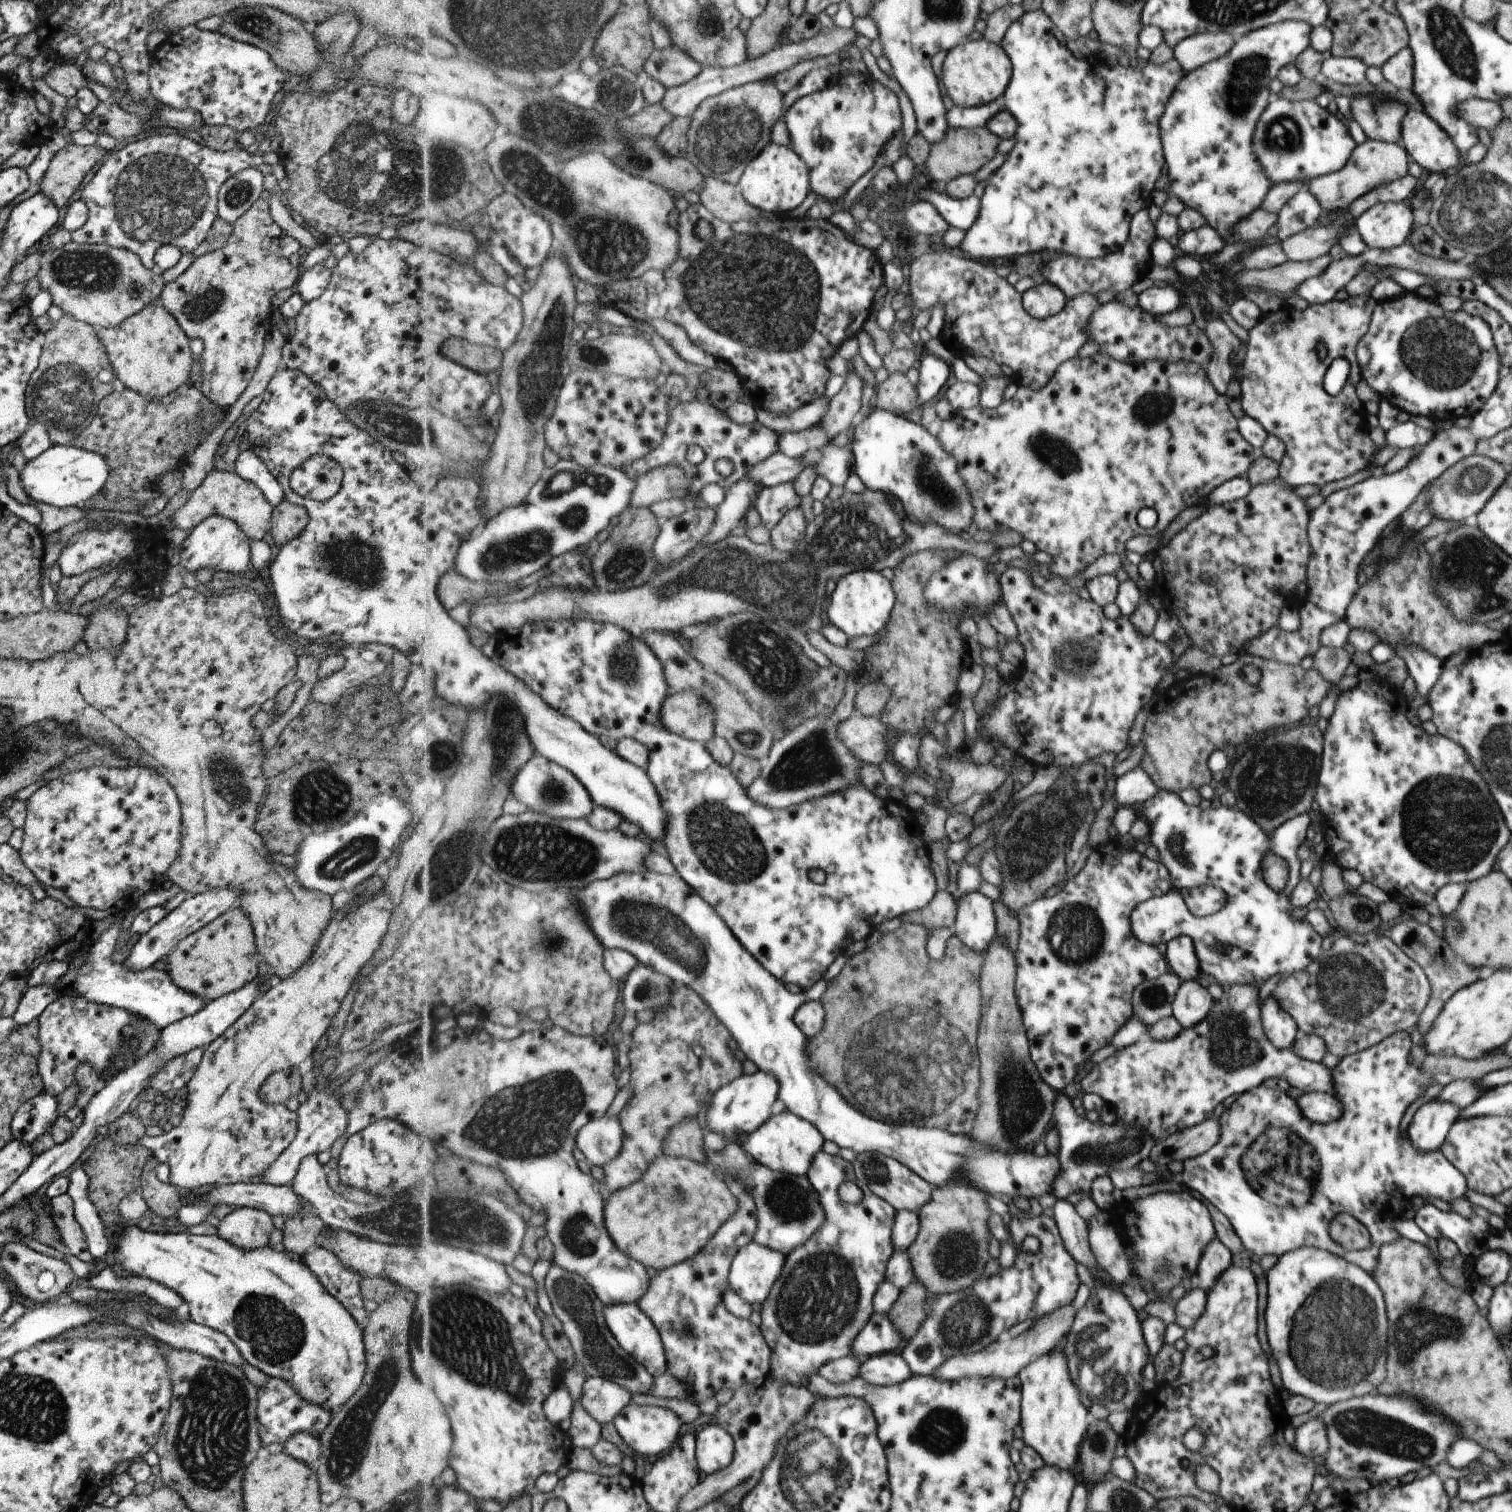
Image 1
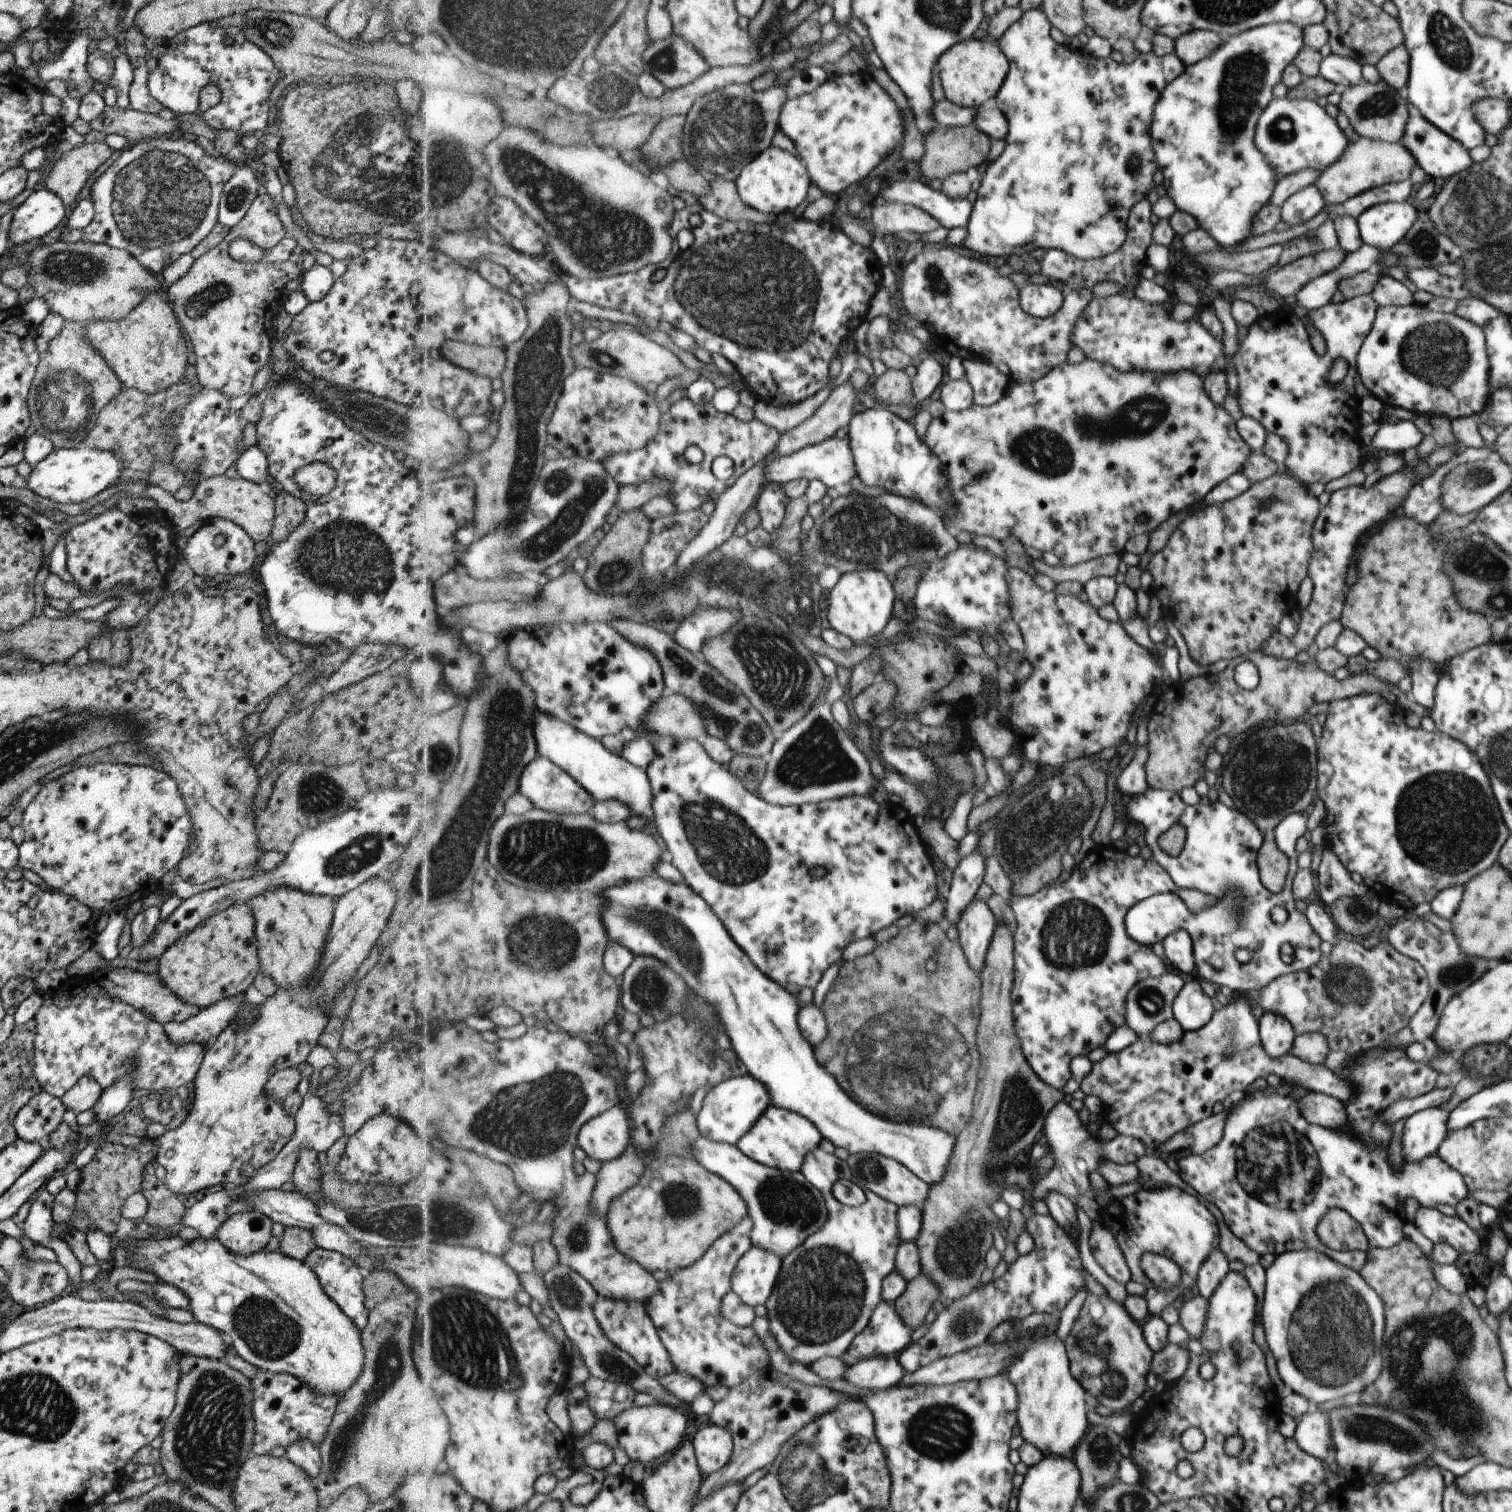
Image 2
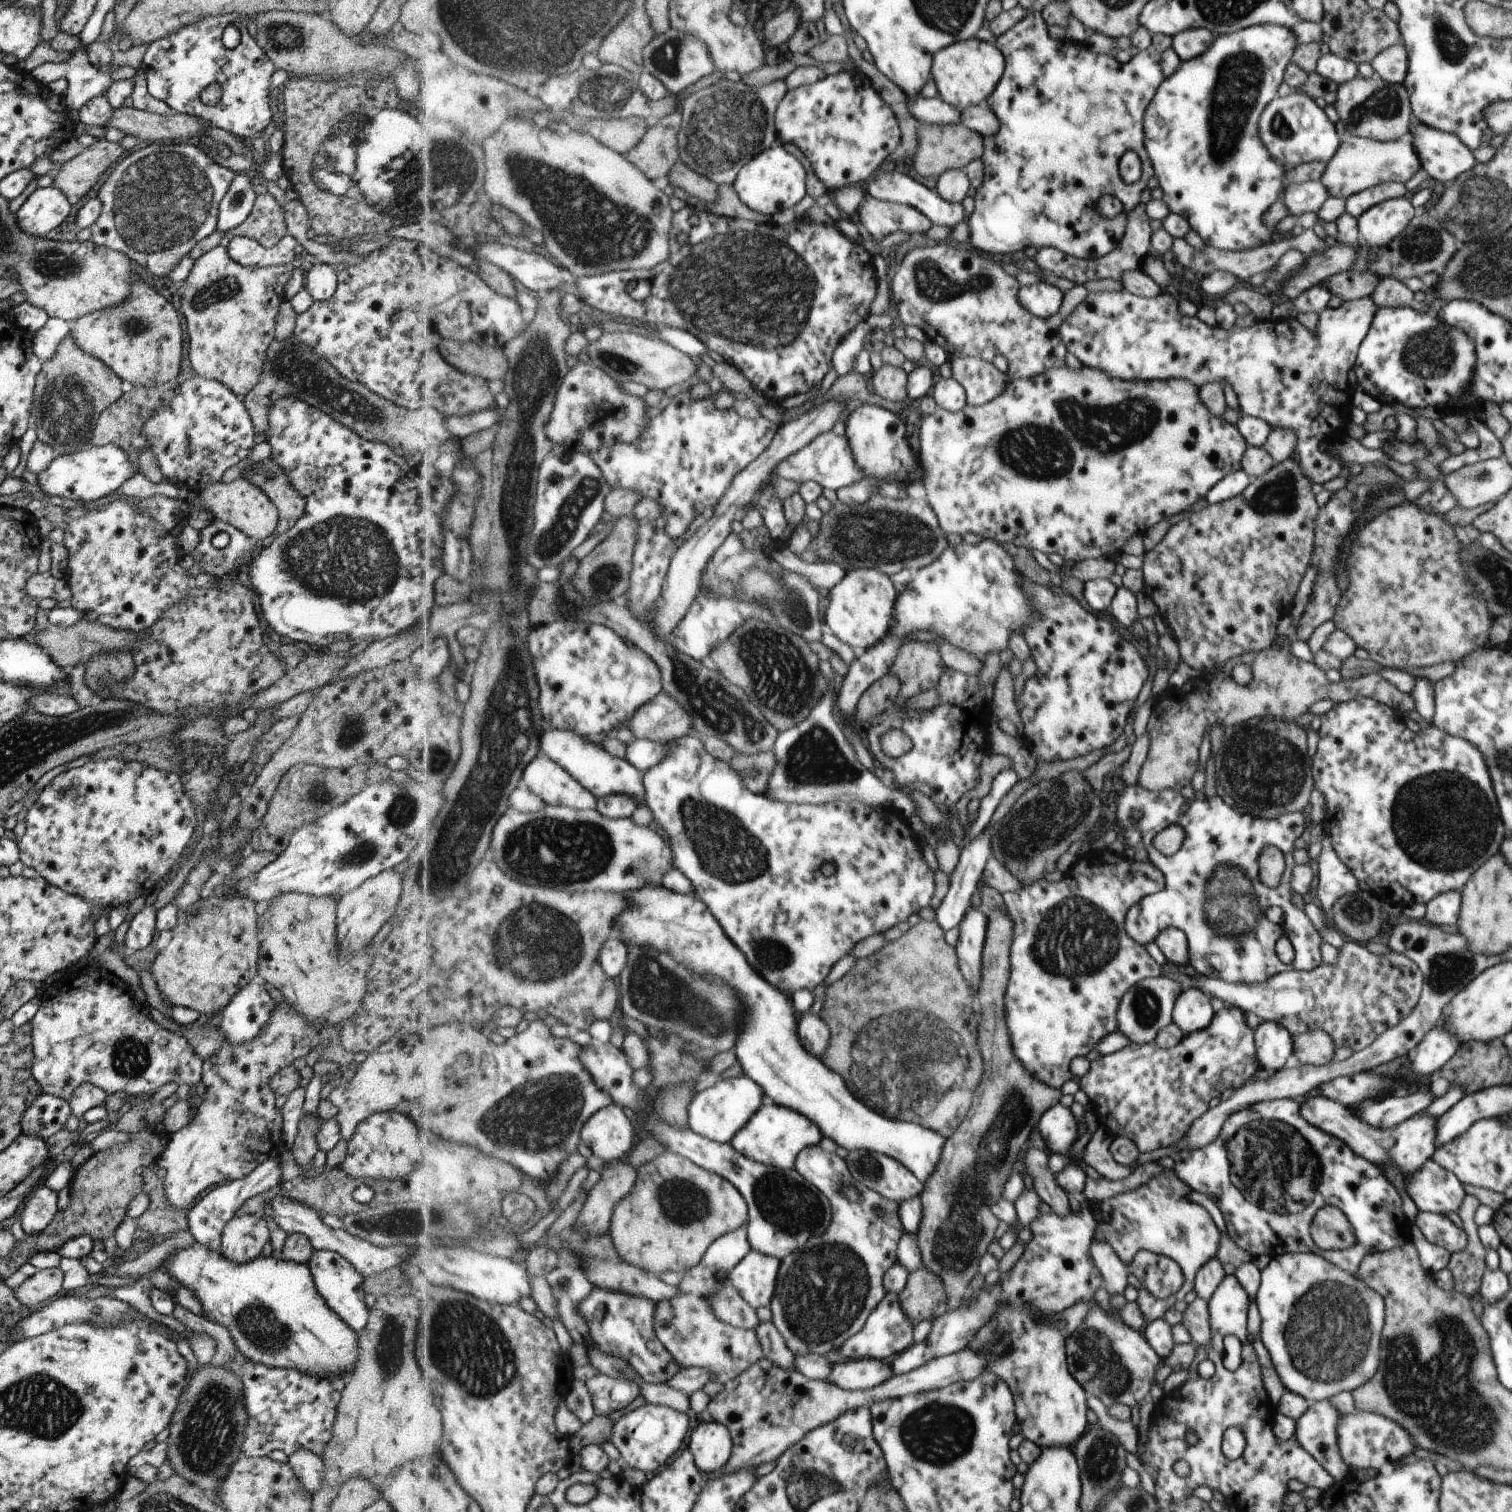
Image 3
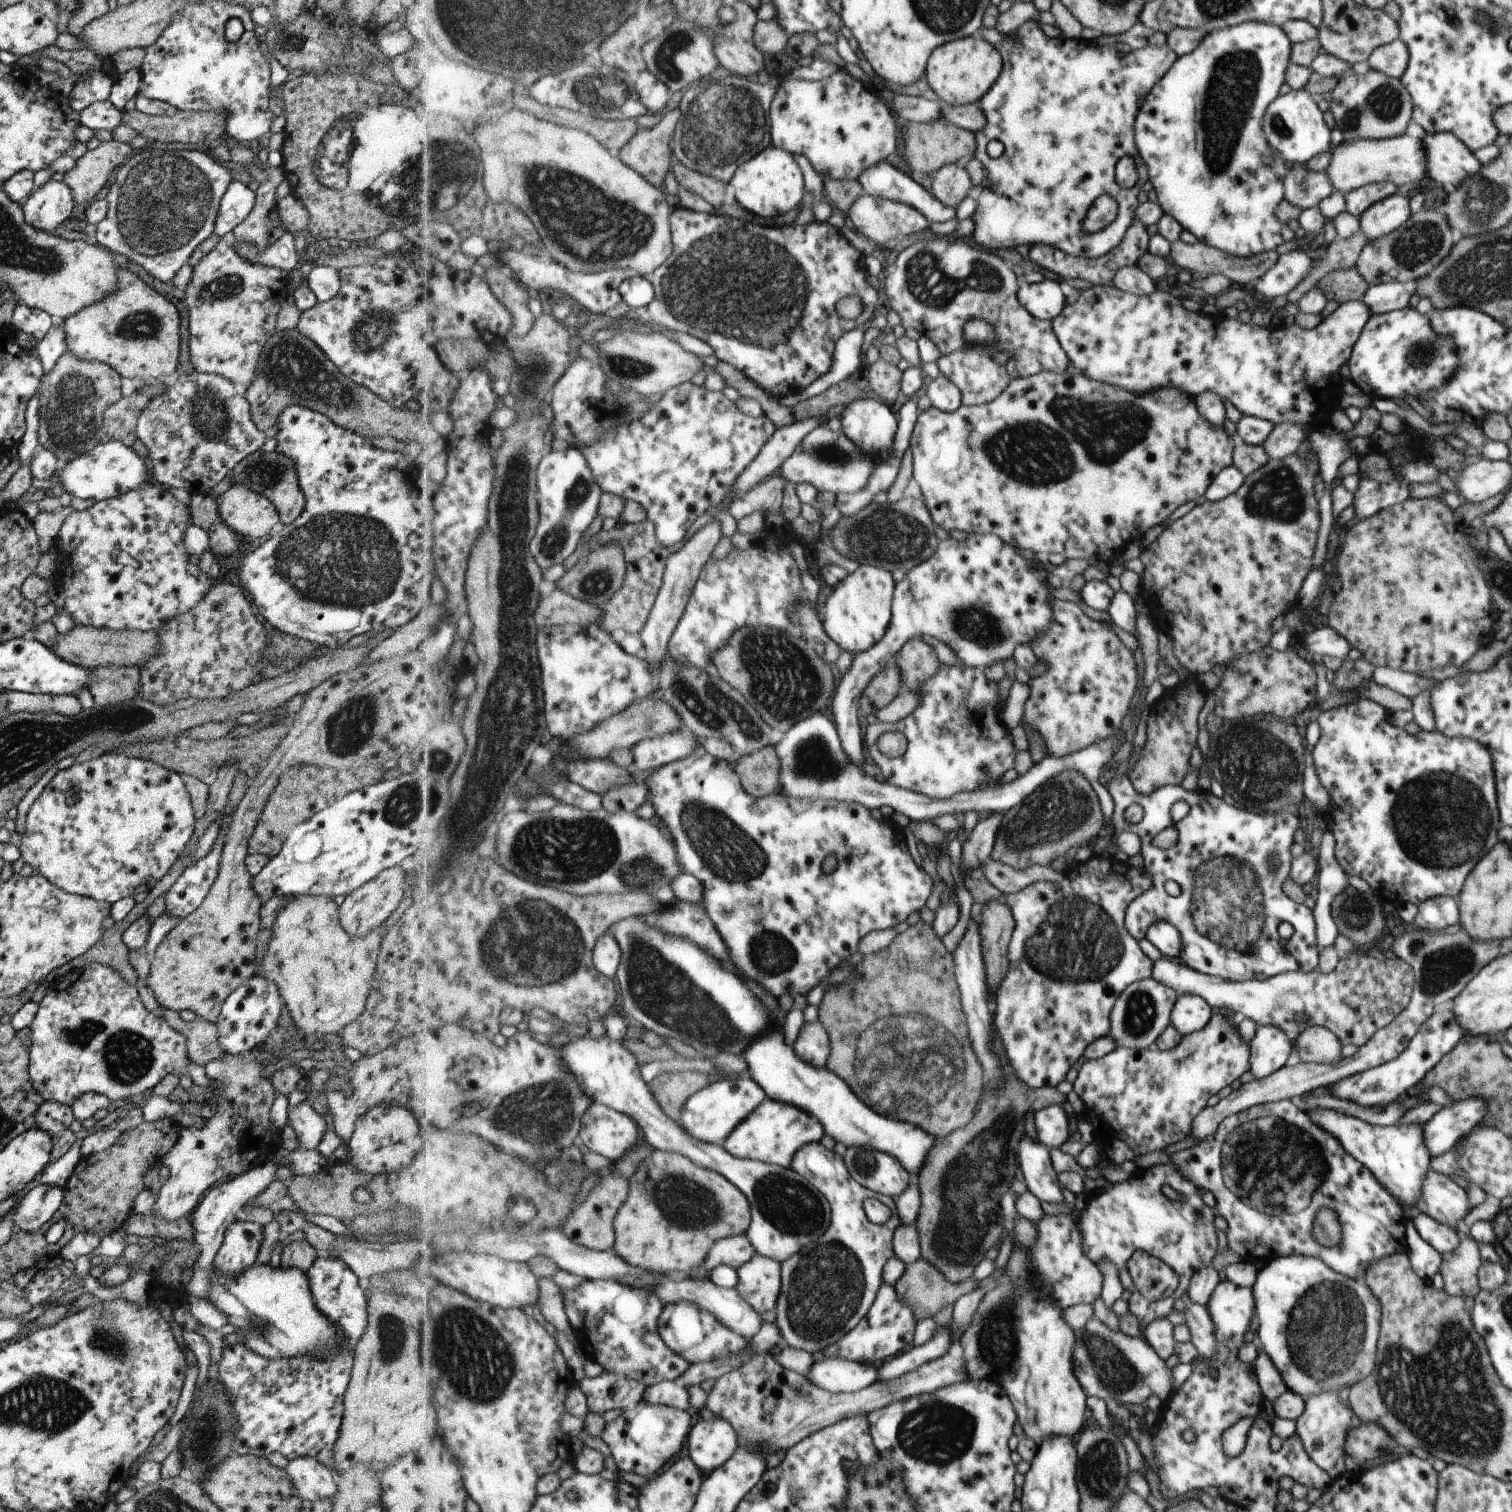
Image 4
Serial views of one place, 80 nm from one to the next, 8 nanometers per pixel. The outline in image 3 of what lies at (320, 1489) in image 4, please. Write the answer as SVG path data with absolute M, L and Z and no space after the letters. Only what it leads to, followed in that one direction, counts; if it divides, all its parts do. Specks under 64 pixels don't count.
M296 1450L294 1454L288 1455L288 1464L306 1492L320 1492L324 1480L324 1462L321 1456L314 1455L310 1450Z

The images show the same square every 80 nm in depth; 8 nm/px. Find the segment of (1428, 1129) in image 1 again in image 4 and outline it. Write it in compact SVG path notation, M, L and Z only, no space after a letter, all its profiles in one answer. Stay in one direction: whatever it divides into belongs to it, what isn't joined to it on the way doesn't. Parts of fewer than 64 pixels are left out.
M1308 1110L1308 1115L1330 1130L1330 1134L1336 1134L1338 1142L1341 1142L1345 1151L1366 1166L1374 1178L1378 1179L1380 1186L1389 1191L1392 1198L1396 1198L1398 1204L1410 1209L1411 1214L1425 1210L1422 1198L1425 1189L1426 1176L1432 1168L1432 1159L1426 1148L1421 1124L1399 1124L1379 1126L1353 1118L1353 1116L1336 1112L1336 1110Z

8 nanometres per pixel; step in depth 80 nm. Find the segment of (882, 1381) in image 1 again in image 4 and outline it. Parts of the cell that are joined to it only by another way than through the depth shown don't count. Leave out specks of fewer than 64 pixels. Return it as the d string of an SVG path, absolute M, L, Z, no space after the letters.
M821 1356L806 1376L820 1388L834 1393L854 1393L880 1381L879 1365L839 1357Z

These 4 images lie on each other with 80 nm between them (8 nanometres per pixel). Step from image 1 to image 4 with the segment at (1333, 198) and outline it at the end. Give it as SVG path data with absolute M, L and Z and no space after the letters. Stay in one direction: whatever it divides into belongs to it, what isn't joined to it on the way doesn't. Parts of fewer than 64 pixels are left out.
M1404 134L1388 139L1358 138L1344 141L1334 150L1327 174L1334 190L1344 195L1366 184L1380 182L1392 182L1402 187L1414 184L1418 189L1418 180L1424 176L1426 170L1429 170L1429 156L1426 155L1424 142Z

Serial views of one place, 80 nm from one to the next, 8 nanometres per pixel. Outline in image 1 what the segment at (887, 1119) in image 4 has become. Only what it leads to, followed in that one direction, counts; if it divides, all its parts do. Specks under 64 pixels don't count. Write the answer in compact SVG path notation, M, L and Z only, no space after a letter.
M649 869L642 872L620 874L610 880L594 882L584 890L576 892L582 912L588 924L594 928L598 938L607 949L623 949L632 952L646 966L654 966L666 976L672 976L677 984L690 986L706 1000L714 1013L730 1028L730 1032L744 1052L760 1071L770 1072L780 1082L780 1108L812 1122L840 1148L852 1149L855 1153L886 1154L905 1163L935 1188L945 1189L956 1184L959 1177L966 1178L971 1186L992 1194L995 1198L1004 1196L1027 1197L1036 1201L1040 1196L1054 1190L1058 1174L1062 1174L1059 1154L1038 1156L1033 1151L1018 1150L1016 1154L1006 1154L972 1140L969 1134L954 1134L939 1127L906 1125L876 1119L857 1107L826 1075L815 1069L813 1055L810 1054L811 1040L797 1024L797 1015L806 1002L822 999L830 988L828 980L818 982L813 989L794 994L786 988L781 979L776 978L764 964L746 950L741 940L730 929L726 920L679 874L668 876Z

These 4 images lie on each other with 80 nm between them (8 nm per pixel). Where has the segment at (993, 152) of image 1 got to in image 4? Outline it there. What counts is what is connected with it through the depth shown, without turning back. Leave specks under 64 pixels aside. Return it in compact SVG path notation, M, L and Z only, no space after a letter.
M946 119L938 120L938 122L910 121L908 128L903 129L903 133L906 157L910 166L916 172L922 172L933 177L946 164L955 164L966 156L970 156L971 159L975 158L976 152L978 152L976 133L957 126L954 122L949 122Z

